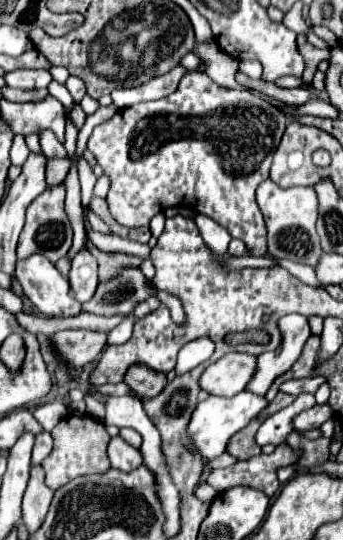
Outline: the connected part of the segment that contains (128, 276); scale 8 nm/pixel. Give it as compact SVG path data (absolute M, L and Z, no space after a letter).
M124 267L116 277L102 281L82 309L94 315L130 315L138 303L150 297L158 297L162 303L168 299L166 293L158 291L154 283L144 277L140 267Z

